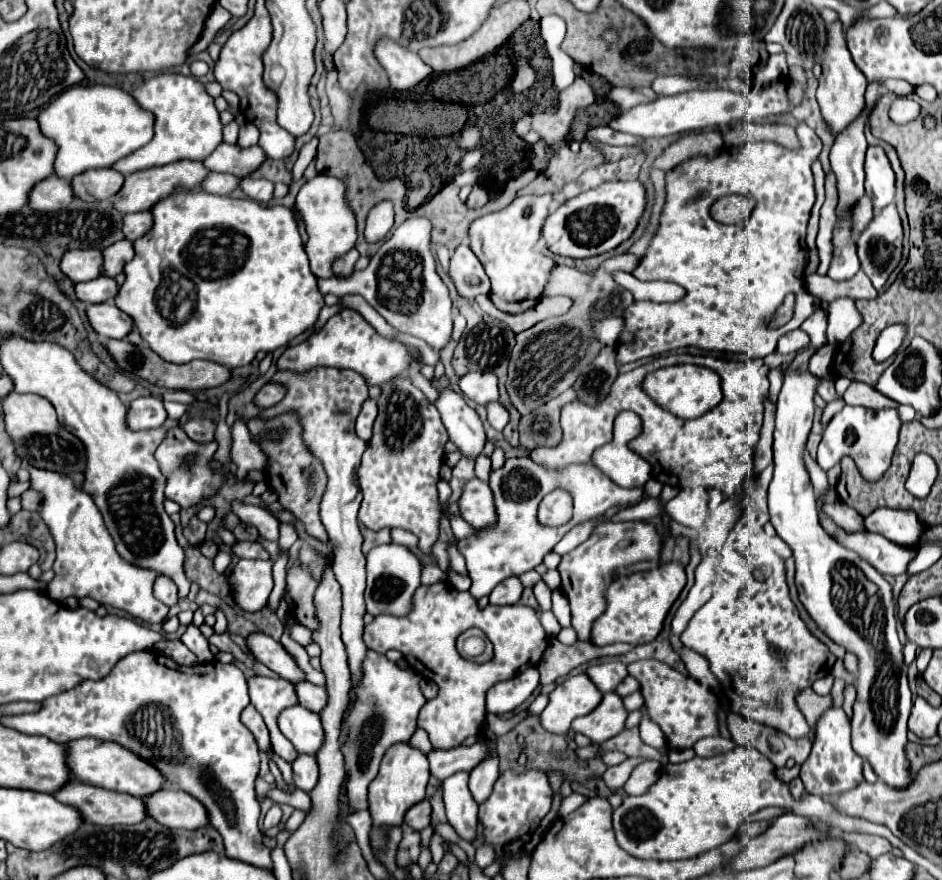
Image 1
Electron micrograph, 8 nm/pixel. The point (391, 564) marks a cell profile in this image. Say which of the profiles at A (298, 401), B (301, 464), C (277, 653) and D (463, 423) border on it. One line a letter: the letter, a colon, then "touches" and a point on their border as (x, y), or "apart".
A: touches (366, 584)
B: apart
C: apart
D: apart

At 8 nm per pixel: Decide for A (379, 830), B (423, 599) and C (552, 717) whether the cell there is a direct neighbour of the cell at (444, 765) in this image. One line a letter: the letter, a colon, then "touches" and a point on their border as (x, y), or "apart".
A: touches (428, 765)
B: touches (448, 747)
C: apart

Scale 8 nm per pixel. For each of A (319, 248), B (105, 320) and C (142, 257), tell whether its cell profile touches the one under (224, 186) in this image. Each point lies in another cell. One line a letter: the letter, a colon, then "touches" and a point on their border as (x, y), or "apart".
A: apart
B: apart
C: touches (217, 194)

